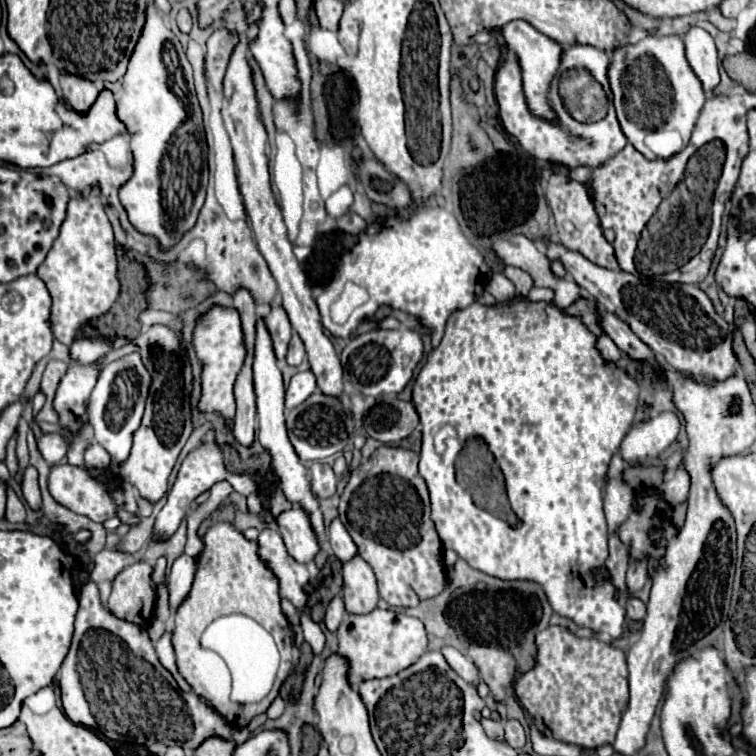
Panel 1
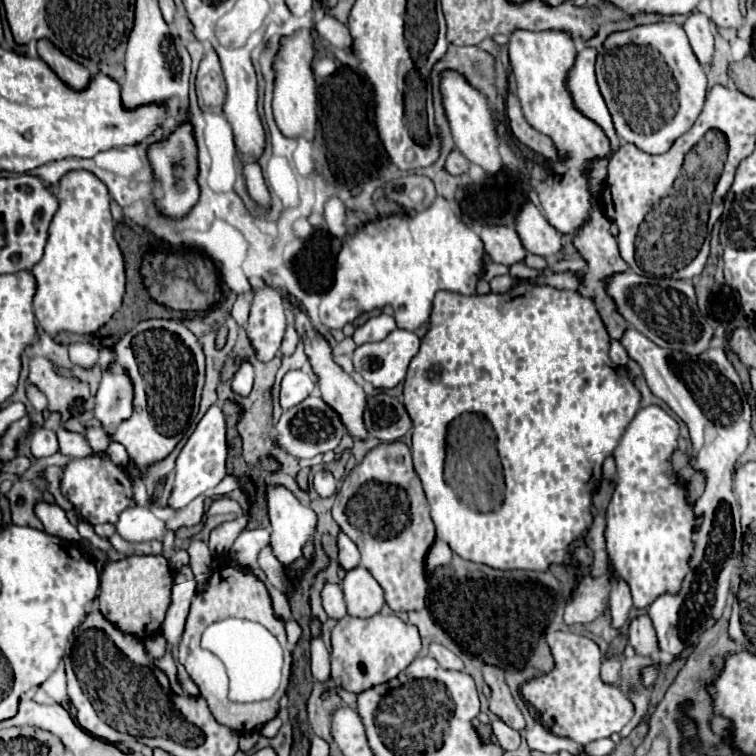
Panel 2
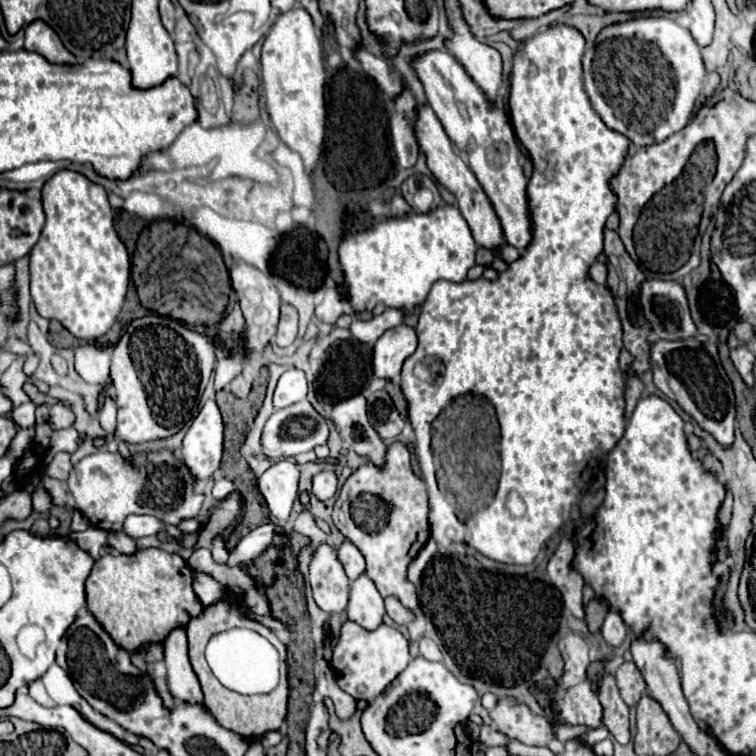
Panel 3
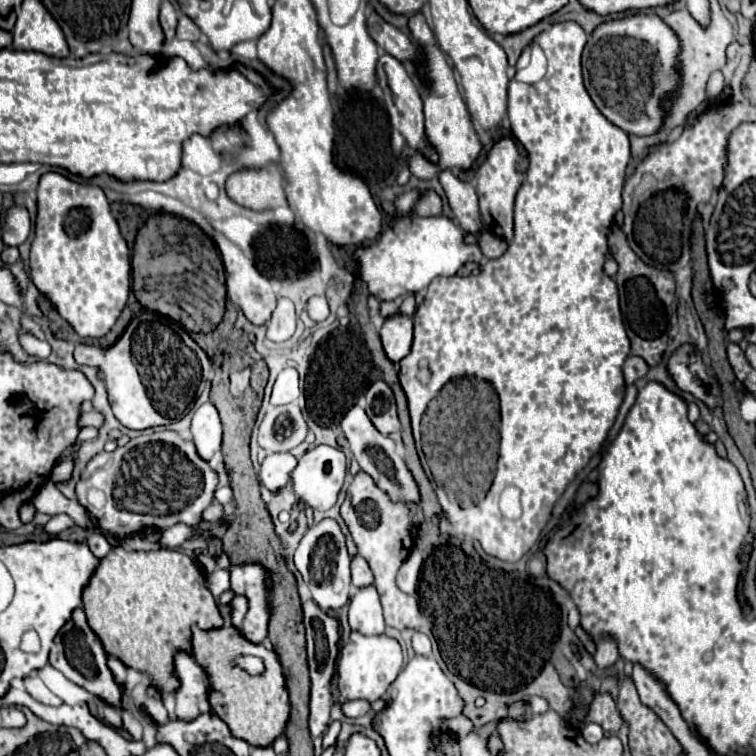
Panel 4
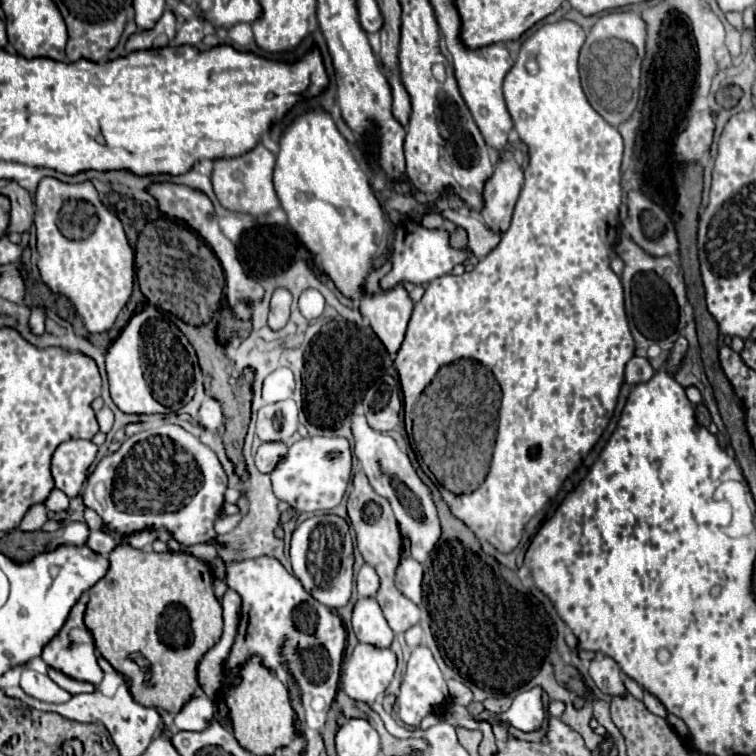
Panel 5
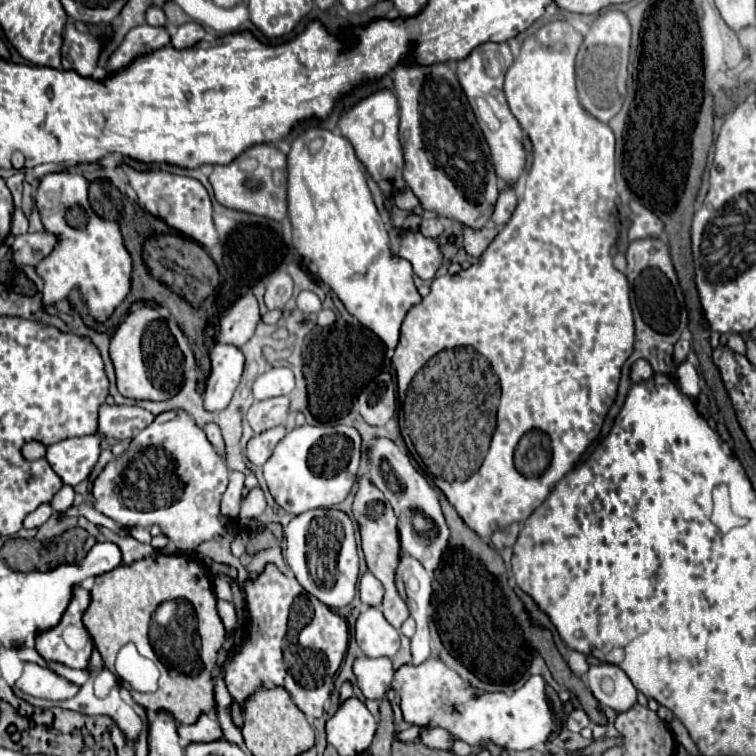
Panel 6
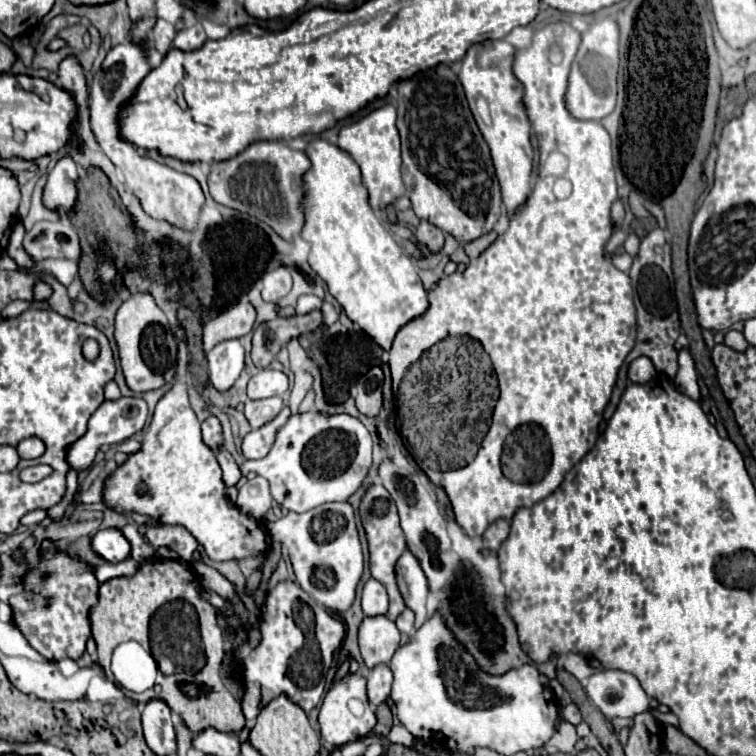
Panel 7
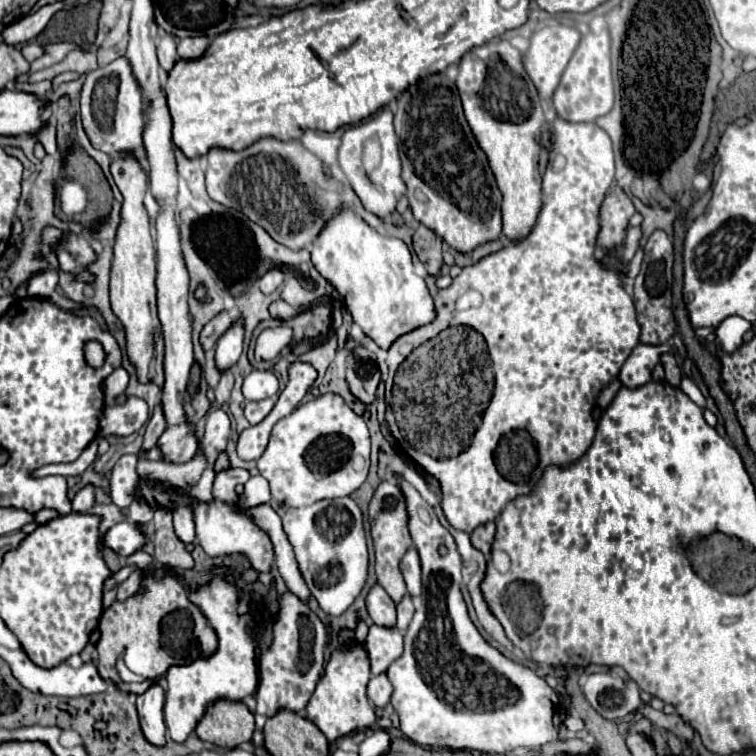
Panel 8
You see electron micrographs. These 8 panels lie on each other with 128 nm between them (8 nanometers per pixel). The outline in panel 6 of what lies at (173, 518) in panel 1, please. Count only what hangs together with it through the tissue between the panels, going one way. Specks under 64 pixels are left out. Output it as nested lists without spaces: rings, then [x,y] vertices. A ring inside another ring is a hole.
[[[216,344],[210,350],[212,358],[212,374],[208,378],[208,386],[204,392],[204,410],[220,412],[232,400],[232,394],[240,382],[244,356],[236,346]]]

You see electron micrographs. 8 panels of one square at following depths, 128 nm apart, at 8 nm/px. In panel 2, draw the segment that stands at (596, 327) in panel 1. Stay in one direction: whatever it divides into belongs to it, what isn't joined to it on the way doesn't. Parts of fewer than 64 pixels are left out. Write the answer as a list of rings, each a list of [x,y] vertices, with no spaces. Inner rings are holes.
[[[592,208],[588,222],[584,222],[582,228],[576,230],[576,232],[570,236],[570,244],[572,244],[572,248],[574,248],[574,250],[586,260],[586,264],[588,264],[588,268],[578,276],[578,280],[580,280],[578,292],[580,292],[584,298],[590,298],[590,300],[594,302],[594,306],[596,306],[596,310],[598,310],[602,322],[604,322],[604,328],[606,328],[606,332],[608,332],[608,336],[620,340],[620,336],[622,336],[622,332],[626,330],[628,324],[626,324],[626,320],[616,312],[614,302],[606,296],[602,280],[604,280],[606,276],[614,274],[614,272],[624,272],[624,270],[628,270],[628,266],[626,266],[626,262],[620,258],[620,254],[618,254],[618,244],[616,244],[614,236],[608,232],[608,228],[610,228],[610,220],[608,220],[598,208]]]

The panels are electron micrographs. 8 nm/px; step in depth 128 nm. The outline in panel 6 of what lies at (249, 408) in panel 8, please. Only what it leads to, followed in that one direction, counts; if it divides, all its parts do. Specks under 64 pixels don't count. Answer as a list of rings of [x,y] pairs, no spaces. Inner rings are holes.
[[[272,398],[272,400],[262,400],[254,402],[252,408],[246,414],[248,424],[256,434],[266,432],[268,428],[276,428],[280,424],[286,424],[290,412],[290,400],[284,398]]]

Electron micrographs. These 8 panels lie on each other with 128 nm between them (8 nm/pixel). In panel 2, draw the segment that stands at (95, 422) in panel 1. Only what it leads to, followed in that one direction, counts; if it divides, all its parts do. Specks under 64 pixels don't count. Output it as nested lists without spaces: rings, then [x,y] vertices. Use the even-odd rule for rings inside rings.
[[[116,366],[102,372],[102,380],[94,394],[94,416],[106,434],[116,432],[116,428],[132,416],[132,400],[134,388],[124,368]],[[110,442],[110,446],[106,448],[106,456],[120,468],[126,468],[128,462],[130,462],[126,448],[122,444],[116,444],[116,442]]]

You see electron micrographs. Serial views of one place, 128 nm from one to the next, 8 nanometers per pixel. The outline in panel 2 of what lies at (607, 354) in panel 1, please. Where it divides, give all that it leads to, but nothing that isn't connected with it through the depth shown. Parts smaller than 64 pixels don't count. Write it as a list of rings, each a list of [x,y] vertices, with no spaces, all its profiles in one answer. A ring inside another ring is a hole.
[[[612,340],[610,342],[610,360],[618,366],[624,366],[628,362],[628,354],[624,350],[624,346],[618,342],[618,340]]]

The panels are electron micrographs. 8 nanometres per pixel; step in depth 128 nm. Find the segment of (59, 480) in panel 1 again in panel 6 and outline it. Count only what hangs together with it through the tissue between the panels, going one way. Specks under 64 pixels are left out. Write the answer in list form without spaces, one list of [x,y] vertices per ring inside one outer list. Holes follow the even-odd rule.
[[[178,410],[158,414],[156,420],[138,432],[130,446],[112,462],[104,466],[92,486],[92,506],[112,518],[114,522],[134,528],[134,526],[152,526],[158,524],[168,540],[182,552],[196,550],[202,542],[226,534],[224,516],[220,514],[220,498],[228,488],[228,466],[224,458],[214,450],[214,446],[206,440],[204,432],[194,424],[194,420]]]

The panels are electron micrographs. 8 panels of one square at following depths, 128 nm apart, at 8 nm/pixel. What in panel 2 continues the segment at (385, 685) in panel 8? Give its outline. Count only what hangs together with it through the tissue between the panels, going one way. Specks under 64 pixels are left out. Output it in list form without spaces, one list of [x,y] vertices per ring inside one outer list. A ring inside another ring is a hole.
[[[376,614],[372,618],[344,616],[332,630],[332,680],[338,688],[360,694],[362,690],[396,678],[418,656],[422,638],[418,628],[398,616]]]

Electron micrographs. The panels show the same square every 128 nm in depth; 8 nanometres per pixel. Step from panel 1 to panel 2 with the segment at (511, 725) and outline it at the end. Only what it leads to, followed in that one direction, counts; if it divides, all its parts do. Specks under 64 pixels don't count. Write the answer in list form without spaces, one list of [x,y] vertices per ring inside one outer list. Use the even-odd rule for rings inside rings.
[[[494,720],[492,722],[492,730],[494,730],[494,734],[498,736],[498,742],[500,742],[500,746],[504,748],[504,750],[516,750],[518,746],[520,746],[520,732],[518,730],[514,730],[514,728],[510,728],[508,724],[504,724],[502,720]]]

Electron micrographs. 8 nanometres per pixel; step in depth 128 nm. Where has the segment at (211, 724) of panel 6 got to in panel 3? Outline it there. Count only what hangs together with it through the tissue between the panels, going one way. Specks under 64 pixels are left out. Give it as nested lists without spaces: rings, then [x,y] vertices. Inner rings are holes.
[[[172,628],[164,640],[164,662],[168,668],[168,688],[176,700],[202,704],[202,690],[188,660],[186,630]]]

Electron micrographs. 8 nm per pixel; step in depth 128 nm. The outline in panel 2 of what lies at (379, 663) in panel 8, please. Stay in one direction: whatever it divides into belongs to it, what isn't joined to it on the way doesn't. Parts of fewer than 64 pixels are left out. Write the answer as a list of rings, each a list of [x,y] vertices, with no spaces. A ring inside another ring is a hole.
[[[356,566],[346,572],[342,580],[342,590],[350,616],[370,618],[384,606],[382,588],[364,566]]]

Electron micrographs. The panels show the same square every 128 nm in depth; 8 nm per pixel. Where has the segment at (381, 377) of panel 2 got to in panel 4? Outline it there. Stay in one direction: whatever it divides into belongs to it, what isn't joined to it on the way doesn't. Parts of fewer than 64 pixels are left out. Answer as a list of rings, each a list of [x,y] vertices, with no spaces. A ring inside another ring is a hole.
[[[398,316],[386,320],[380,328],[380,340],[388,360],[392,364],[398,364],[412,350],[412,340],[414,340],[412,318]]]

